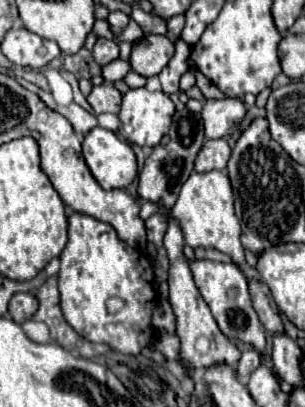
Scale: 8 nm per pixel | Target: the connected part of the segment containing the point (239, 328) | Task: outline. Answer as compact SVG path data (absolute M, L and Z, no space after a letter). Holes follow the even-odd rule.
M195 260L191 262L191 270L195 276L195 284L207 302L213 318L217 320L221 332L229 336L229 340L241 340L245 344L251 344L259 354L261 362L267 364L269 358L265 356L265 330L259 322L257 312L251 308L251 296L247 290L247 278L235 264L223 264L223 262L211 262L211 260ZM237 336L237 338L231 338Z

